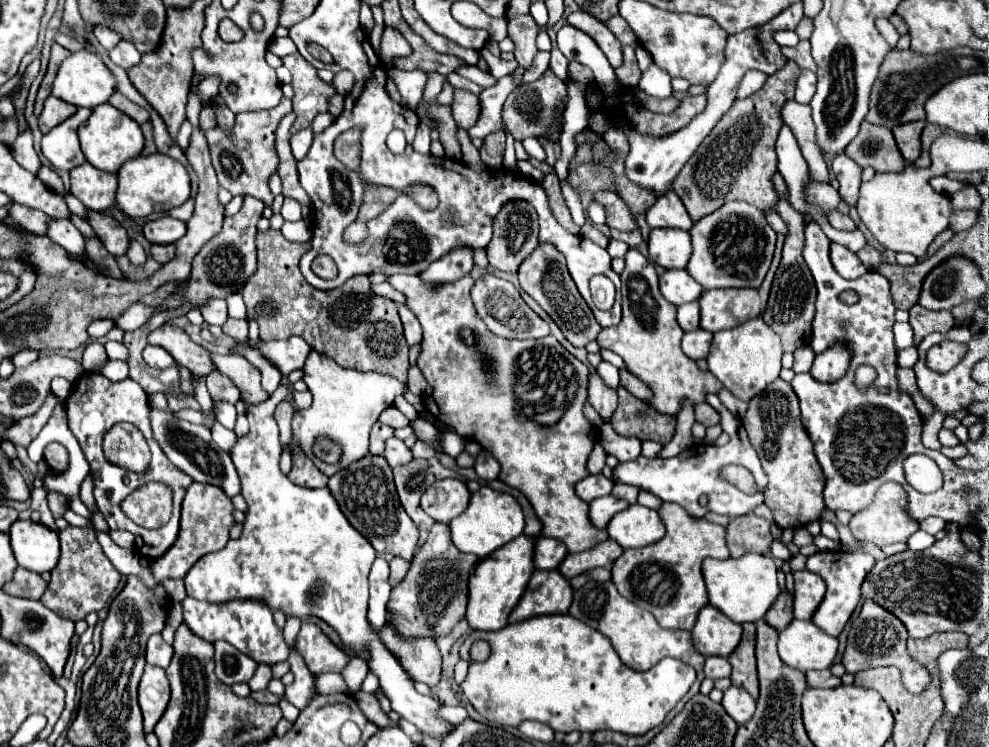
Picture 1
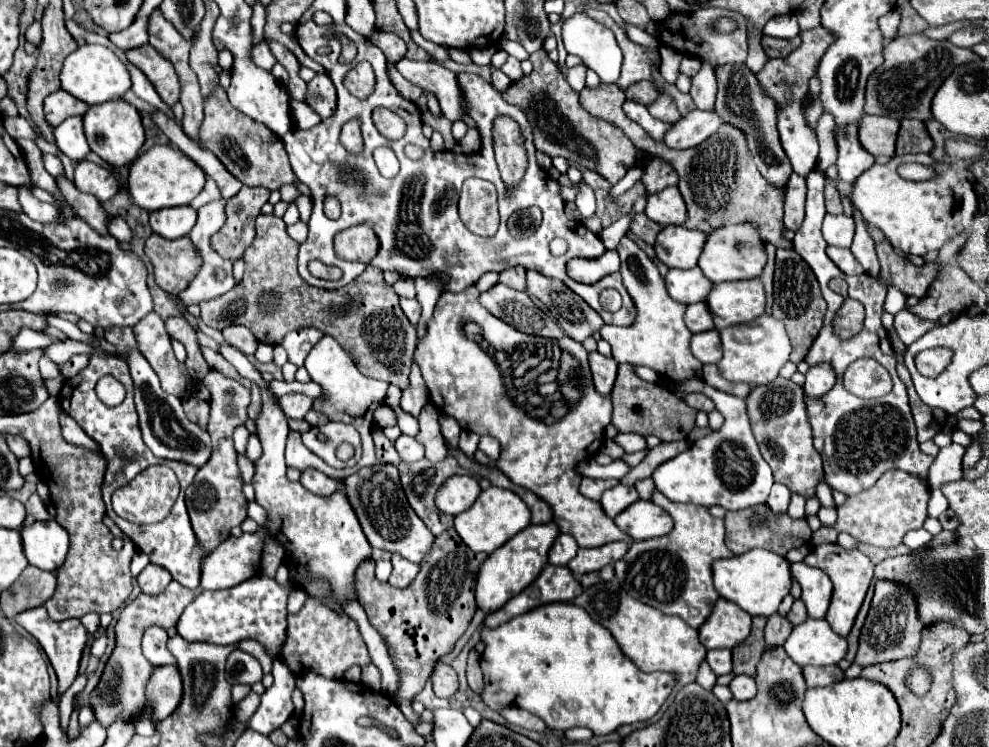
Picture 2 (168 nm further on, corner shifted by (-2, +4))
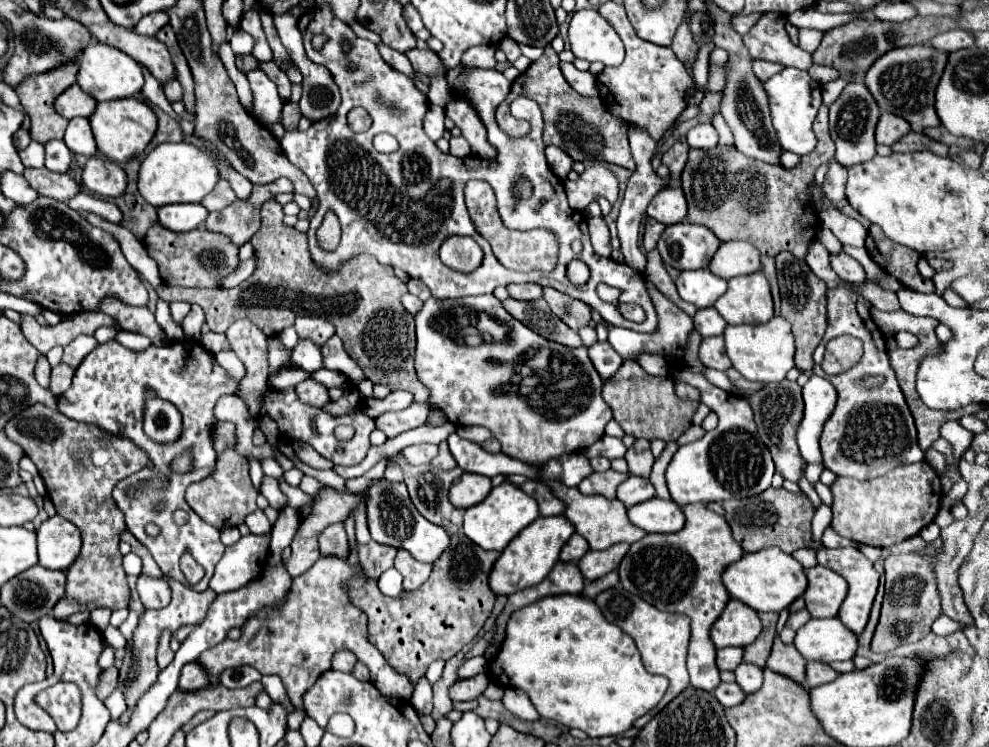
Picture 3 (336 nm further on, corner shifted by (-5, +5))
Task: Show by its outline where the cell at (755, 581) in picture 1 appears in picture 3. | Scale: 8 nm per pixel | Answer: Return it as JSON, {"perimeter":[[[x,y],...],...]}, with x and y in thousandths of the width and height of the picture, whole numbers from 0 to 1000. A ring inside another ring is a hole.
{"perimeter":[[[782,731],[761,742],[753,742],[747,752],[739,755],[731,766],[731,782],[739,801],[753,806],[765,819],[790,819],[804,801],[812,798],[816,787],[816,774],[814,760],[800,742],[794,742]]]}

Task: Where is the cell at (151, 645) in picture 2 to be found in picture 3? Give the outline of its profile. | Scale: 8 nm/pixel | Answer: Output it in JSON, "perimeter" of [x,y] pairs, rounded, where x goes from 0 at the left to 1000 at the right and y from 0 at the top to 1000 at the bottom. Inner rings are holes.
{"perimeter":[[[165,846],[163,859],[161,859],[161,870],[159,870],[159,889],[163,897],[169,894],[177,878],[177,873],[171,867],[171,857],[173,857],[173,846]]]}

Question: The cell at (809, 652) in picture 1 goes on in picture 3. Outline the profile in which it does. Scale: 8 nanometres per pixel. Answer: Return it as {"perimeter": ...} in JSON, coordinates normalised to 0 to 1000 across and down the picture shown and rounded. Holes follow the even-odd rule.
{"perimeter":[[[820,827],[806,843],[804,867],[814,884],[844,886],[860,884],[867,870],[867,851],[848,827]]]}

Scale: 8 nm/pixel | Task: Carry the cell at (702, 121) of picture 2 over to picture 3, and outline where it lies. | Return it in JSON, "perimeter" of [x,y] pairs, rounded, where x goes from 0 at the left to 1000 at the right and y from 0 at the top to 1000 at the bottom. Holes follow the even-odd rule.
{"perimeter":[[[707,166],[697,174],[695,190],[699,198],[709,198],[709,201],[721,198],[725,195],[725,174],[719,166]]]}

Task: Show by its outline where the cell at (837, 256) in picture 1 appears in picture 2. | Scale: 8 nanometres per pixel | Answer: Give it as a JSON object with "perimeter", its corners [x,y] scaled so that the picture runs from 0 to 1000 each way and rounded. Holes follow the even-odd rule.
{"perimeter":[[[837,331],[835,339],[837,339],[837,344],[849,357],[851,365],[855,365],[855,368],[870,368],[870,365],[874,365],[874,357],[866,349],[866,344],[861,341],[859,333]]]}

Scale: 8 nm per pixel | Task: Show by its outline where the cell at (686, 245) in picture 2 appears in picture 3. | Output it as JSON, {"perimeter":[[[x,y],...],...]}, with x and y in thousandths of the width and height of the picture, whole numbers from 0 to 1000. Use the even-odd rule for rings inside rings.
{"perimeter":[[[687,297],[674,303],[666,321],[666,337],[672,353],[685,361],[707,361],[717,356],[721,340],[729,329],[723,313],[707,300]]]}

